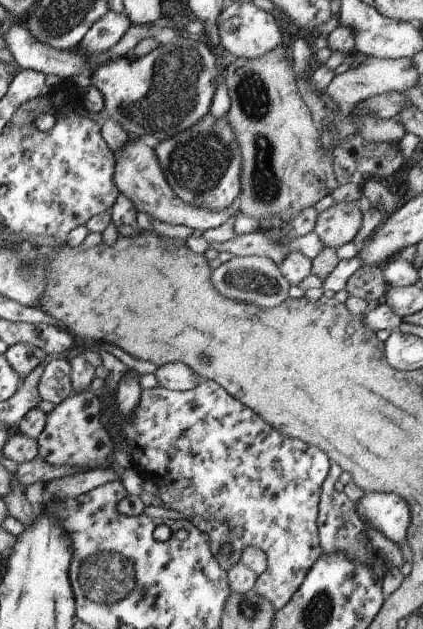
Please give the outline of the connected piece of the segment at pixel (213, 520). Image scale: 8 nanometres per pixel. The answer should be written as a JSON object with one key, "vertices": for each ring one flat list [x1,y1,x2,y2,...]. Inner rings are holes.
{"vertices":[[95,377,90,383,90,391,97,395,98,401,100,401,100,423,105,427,105,430,108,431,108,424,106,420,111,418,111,423,114,423,115,428,121,429,123,437,126,439,121,446,124,450,128,452,130,456,130,465,132,469,140,474,144,479,150,479,154,485,158,488,158,497,162,501,162,505,167,509,172,509,178,513,183,513,186,520,194,524,194,527,197,527,201,532,206,533,210,546,210,553,214,556,214,561,224,569,226,572,227,569,230,569,232,565,236,565,240,561,240,553,242,549,246,547,254,547,254,549,259,549,265,555,266,569,260,573,255,581,255,586,253,587,254,591,261,595,274,609,280,609,283,605,288,603,288,600,294,591,300,587,308,569,312,567,312,563,320,557,320,553,323,553,319,548,318,540,318,529,316,527,316,518,318,517,318,502,320,501,320,488,324,479,326,479,327,473,329,471,329,459,327,455,320,451,317,447,312,447,311,445,306,445,302,443,302,440,292,439,287,435,282,435,278,433,273,427,270,427,267,423,264,423,258,415,253,411,250,411,248,407,243,406,236,398,228,395,222,387,217,383,214,383,212,380,203,380,200,381,196,387,186,391,178,390,167,390,156,386,150,389,141,389,138,403,136,407,132,409,130,413,130,419,122,419,118,409,116,409,116,399,114,399,114,393,112,393,112,403,111,407,104,413,103,406,100,399,100,391,103,385,104,379],[230,543,230,555,228,557,222,557,220,551,224,545]]}

